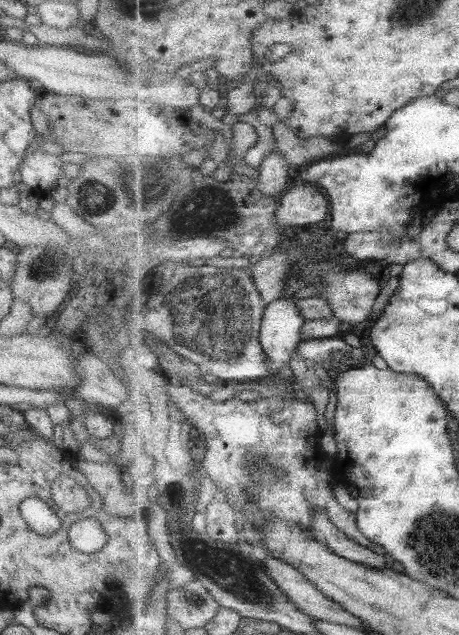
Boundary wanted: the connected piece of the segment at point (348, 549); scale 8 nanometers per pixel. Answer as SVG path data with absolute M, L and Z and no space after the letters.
M315 511L315 531L323 534L328 540L328 546L344 558L366 564L365 566L374 569L386 569L388 566L388 560L386 560L384 553L375 552L361 546L353 539L349 539L349 536L341 532L323 511Z

